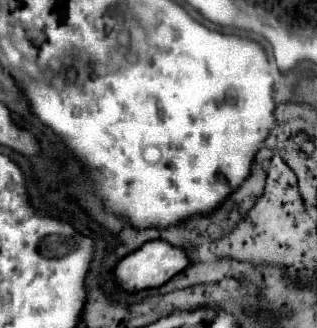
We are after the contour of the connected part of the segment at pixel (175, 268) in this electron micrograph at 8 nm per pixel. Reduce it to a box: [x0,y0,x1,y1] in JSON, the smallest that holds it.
[117,240,191,290]

